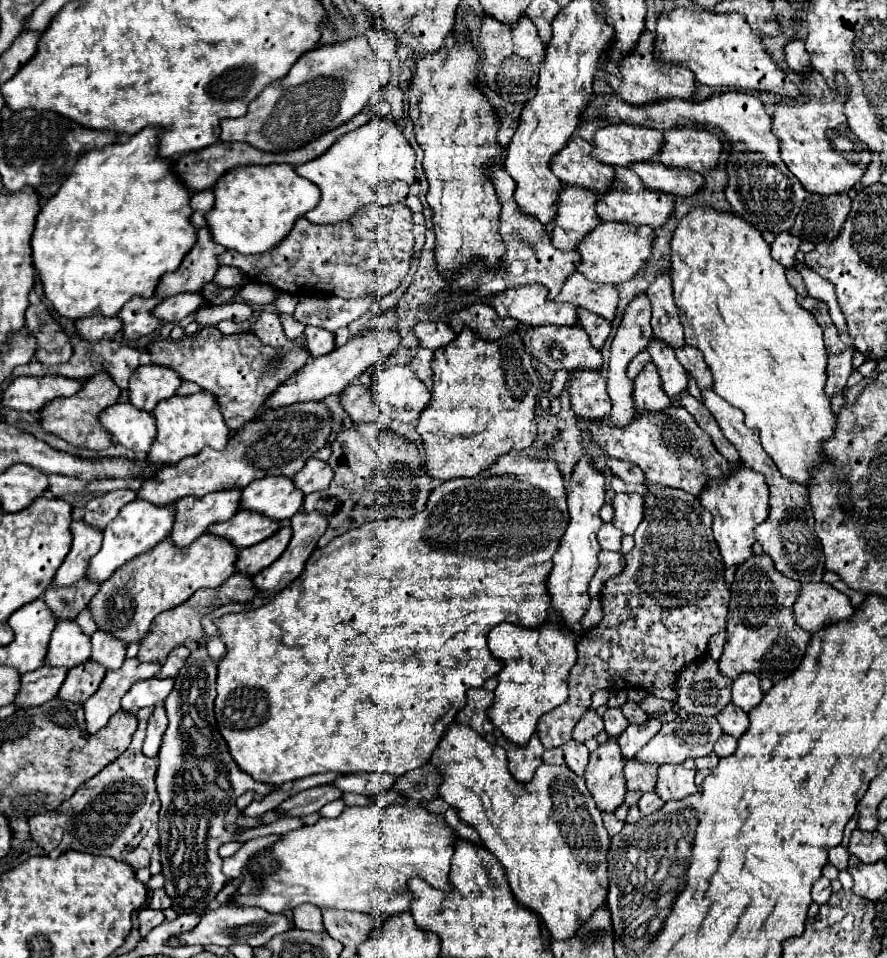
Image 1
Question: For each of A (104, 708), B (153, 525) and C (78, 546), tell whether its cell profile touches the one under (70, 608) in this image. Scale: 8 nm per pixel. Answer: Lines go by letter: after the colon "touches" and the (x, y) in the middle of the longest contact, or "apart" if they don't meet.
A: apart
B: touches (90, 580)
C: touches (68, 585)

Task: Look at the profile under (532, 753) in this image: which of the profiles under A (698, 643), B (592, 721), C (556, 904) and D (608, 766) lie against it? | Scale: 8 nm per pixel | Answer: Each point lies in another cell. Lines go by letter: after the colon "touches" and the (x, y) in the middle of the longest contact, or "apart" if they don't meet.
A: touches (539, 740)
B: apart
C: touches (509, 770)
D: apart

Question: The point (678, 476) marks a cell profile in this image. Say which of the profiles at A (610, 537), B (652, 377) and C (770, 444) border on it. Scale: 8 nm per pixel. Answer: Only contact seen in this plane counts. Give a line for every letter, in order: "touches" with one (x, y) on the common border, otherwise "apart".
A: apart
B: touches (654, 412)
C: apart

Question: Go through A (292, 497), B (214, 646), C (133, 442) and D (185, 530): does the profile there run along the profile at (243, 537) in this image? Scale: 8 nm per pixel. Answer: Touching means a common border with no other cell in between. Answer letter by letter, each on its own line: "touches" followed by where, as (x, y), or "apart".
A: touches (262, 515)
B: apart
C: apart
D: touches (223, 521)

